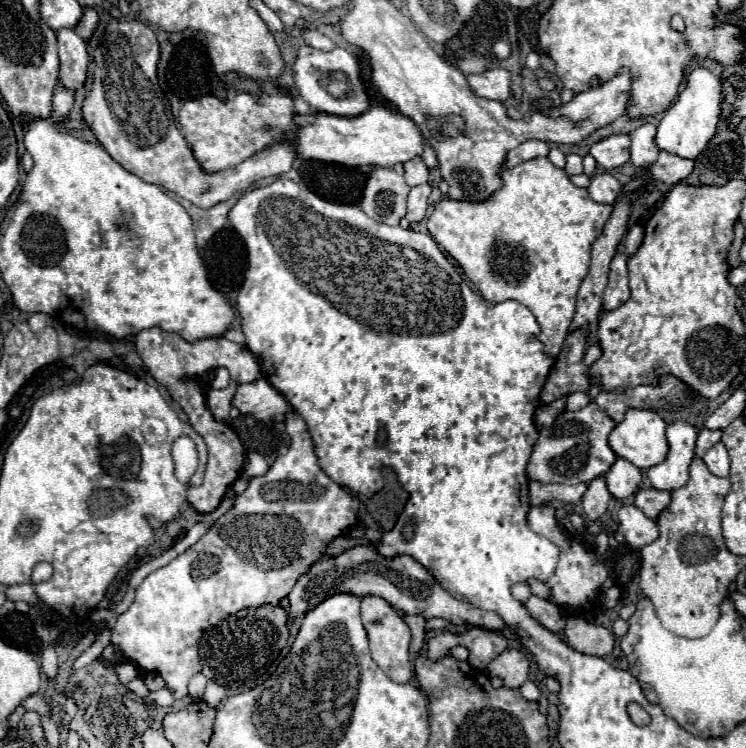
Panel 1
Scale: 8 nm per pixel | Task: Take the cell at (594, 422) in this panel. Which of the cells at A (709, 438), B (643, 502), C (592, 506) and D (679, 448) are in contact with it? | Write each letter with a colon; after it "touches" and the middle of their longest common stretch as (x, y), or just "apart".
A: apart
B: apart
C: touches (594, 478)
D: apart

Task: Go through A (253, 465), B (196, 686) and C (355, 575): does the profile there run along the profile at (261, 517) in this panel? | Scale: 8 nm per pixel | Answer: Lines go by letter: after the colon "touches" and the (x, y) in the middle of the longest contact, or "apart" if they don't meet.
A: touches (262, 474)
B: touches (189, 681)
C: touches (302, 574)

